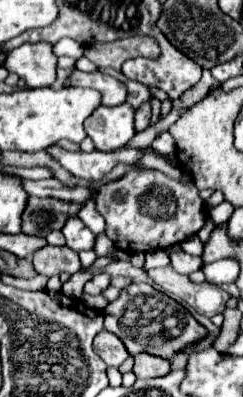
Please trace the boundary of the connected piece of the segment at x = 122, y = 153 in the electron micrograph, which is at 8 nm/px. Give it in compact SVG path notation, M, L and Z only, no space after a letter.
M54 144L52 148L46 150L54 160L56 160L56 152L60 154L60 164L72 172L74 176L86 178L86 180L100 180L106 172L110 172L118 162L126 162L126 164L134 164L136 160L140 160L142 149L136 150L116 150L116 152L100 152L94 150L90 154L78 150L78 152L68 152L64 148L60 148L58 144Z

